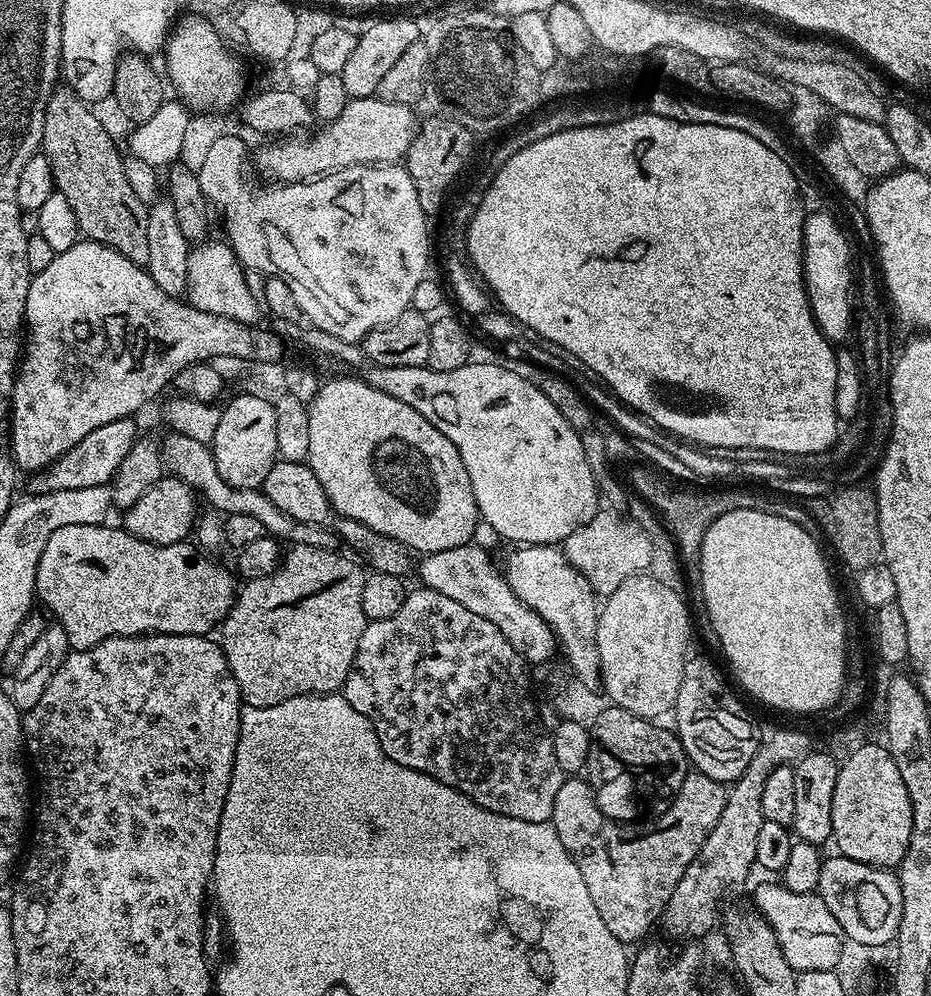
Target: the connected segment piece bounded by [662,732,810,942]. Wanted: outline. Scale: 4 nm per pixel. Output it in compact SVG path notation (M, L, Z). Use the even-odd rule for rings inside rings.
M776 732L769 740L767 737L761 743L754 758L750 758L750 766L746 766L746 770L742 770L739 778L731 781L724 797L722 818L718 818L718 822L714 826L714 830L710 830L706 842L702 842L702 850L698 850L694 862L690 862L690 866L686 866L686 874L682 874L682 882L678 882L678 886L674 886L674 894L670 894L670 902L666 902L662 917L662 928L664 924L666 935L681 936L681 941L688 942L693 938L700 938L696 936L706 935L715 926L716 920L718 924L722 916L720 903L723 902L724 895L735 884L742 883L747 878L748 871L753 871L756 863L754 849L758 838L758 829L762 827L762 822L765 820L762 814L762 786L766 786L766 778L770 778L770 770L783 764L792 764L805 755L809 748L807 738L800 732Z

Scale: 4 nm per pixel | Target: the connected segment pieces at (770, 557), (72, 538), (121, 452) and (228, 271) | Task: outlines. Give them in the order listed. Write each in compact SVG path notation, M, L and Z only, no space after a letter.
M743 508L730 510L722 514L706 530L702 538L700 551L700 573L702 574L702 594L706 598L706 610L710 614L714 640L720 643L728 664L740 684L756 700L777 708L780 712L817 712L823 714L840 700L844 692L846 673L849 671L848 660L844 651L848 648L848 628L844 625L844 612L840 609L840 596L832 585L832 576L828 573L828 564L816 545L817 537L811 532L802 530L802 526L794 526L794 522L786 522L786 518L778 518L778 514L762 513L761 510Z
M107 523L103 524L75 524L74 526L62 526L62 530L54 530L54 534L50 534L50 542L46 542L46 550L42 550L42 558L38 558L38 566L36 567L36 594L35 599L40 600L45 604L43 607L50 613L51 619L55 623L59 624L62 630L66 630L66 638L68 639L69 649L75 650L77 648L92 648L98 642L102 642L106 638L111 636L142 636L145 634L159 634L161 636L208 636L209 633L217 626L224 623L225 618L228 617L228 612L232 608L232 604L236 600L236 594L238 591L238 583L236 584L237 577L233 575L231 571L227 572L220 564L215 564L208 556L199 556L194 549L191 548L191 543L185 542L183 544L151 544L146 542L142 538L134 538L129 532L124 531L123 527L116 526L116 528L108 528Z
M127 416L106 426L98 426L98 430L90 430L90 434L86 434L86 438L76 443L69 452L59 456L39 474L29 475L27 491L41 496L58 490L78 490L89 486L107 485L117 472L118 466L122 464L122 460L136 444L136 422L133 417Z
M202 242L191 249L189 254L189 266L187 267L188 289L186 296L192 302L208 302L212 300L210 310L219 316L232 318L243 324L255 325L262 308L256 304L253 294L250 294L250 286L246 286L244 277L244 265L236 257L235 252L227 243L212 244Z

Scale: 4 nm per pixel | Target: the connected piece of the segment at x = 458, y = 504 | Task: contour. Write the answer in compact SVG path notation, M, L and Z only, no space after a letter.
M340 376L321 383L318 394L308 405L308 417L310 450L306 463L325 488L335 513L396 540L413 553L450 550L473 539L480 511L470 486L470 474L466 474L466 466L462 466L462 454L458 454L458 446L454 446L438 426L426 422L414 406L390 398L390 394L376 390L363 378Z

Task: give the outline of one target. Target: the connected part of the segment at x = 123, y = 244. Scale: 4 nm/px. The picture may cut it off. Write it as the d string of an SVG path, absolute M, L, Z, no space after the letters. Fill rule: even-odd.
M67 86L57 87L46 102L40 147L50 162L55 191L61 192L78 218L81 233L108 248L118 250L135 264L146 265L149 241L146 235L148 208L126 182L125 157L120 156L110 133L91 112L89 105Z

